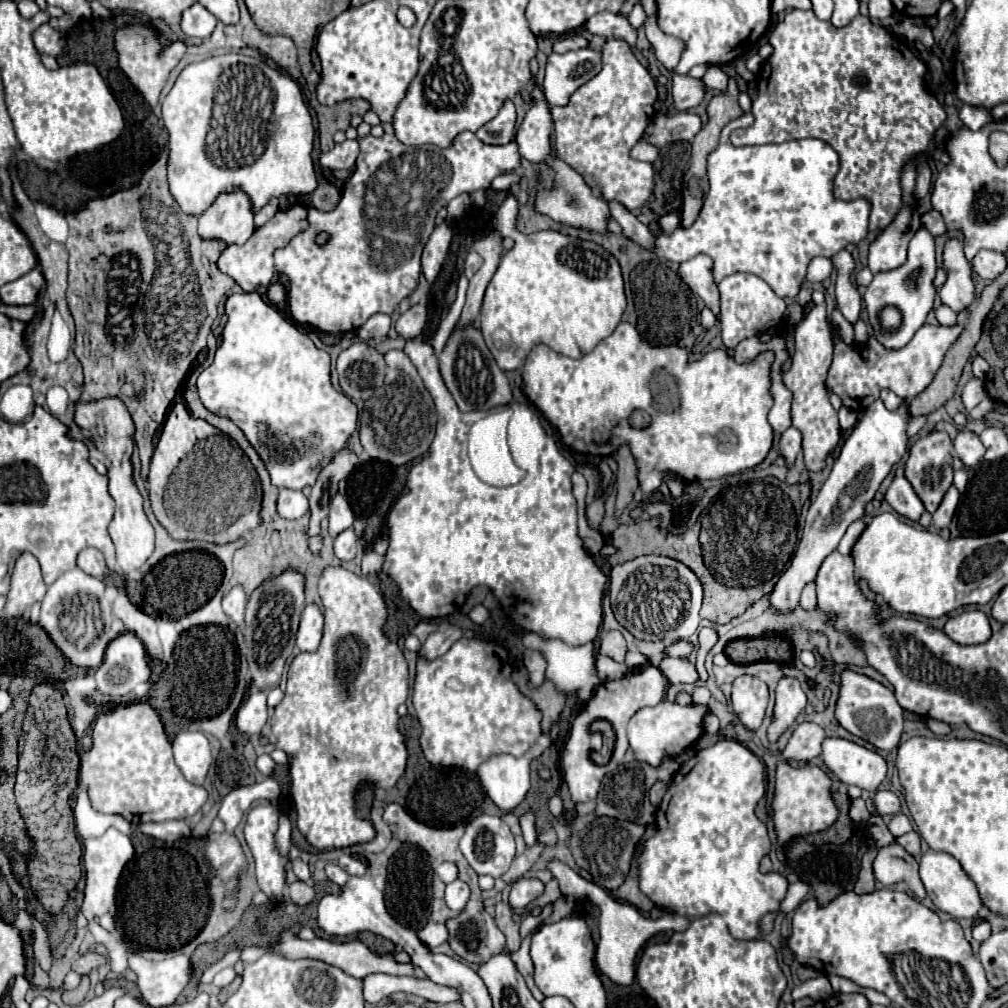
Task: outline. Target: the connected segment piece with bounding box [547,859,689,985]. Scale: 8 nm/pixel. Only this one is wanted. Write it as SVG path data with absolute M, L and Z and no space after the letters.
M551 859L547 861L547 869L553 873L553 877L559 881L559 889L565 897L573 897L573 899L589 899L593 901L599 909L601 909L601 919L599 919L599 933L601 939L597 943L595 949L595 967L601 975L609 977L613 983L617 985L631 985L635 981L635 959L637 953L641 951L641 947L645 945L645 941L659 933L659 931L683 931L689 923L689 919L679 917L675 913L667 913L659 919L651 919L651 917L643 917L639 913L639 909L635 909L629 903L617 901L615 897L611 897L609 891L601 889L599 885L585 881L579 873L575 873L571 867L567 867L561 859Z

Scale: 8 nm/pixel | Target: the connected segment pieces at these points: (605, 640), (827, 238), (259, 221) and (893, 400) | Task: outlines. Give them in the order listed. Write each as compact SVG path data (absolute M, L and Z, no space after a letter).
M609 631L601 637L599 641L599 653L601 655L607 655L611 657L613 661L617 663L625 663L625 653L627 653L627 647L625 647L625 639L619 631Z
M749 112L723 127L719 147L707 157L709 195L705 197L697 221L691 227L679 226L671 237L659 235L653 241L653 247L649 247L647 251L659 259L677 263L705 253L713 259L715 283L733 273L751 273L763 279L781 299L793 299L799 293L807 265L813 257L833 257L835 253L845 249L845 245L859 243L863 237L867 237L869 203L865 199L845 203L833 197L833 177L839 171L839 157L821 139L735 147L729 141L729 133L739 128L747 128L753 123L754 117Z
M273 197L273 199L269 199L269 203L265 205L265 207L261 207L261 211L255 215L255 225L257 227L261 227L263 223L267 223L273 215L275 215L275 211L279 209L279 201Z
M883 389L881 391L881 401L885 403L885 407L889 409L889 411L897 411L899 409L899 405L903 403L903 399L899 399L893 391L889 391L889 389Z

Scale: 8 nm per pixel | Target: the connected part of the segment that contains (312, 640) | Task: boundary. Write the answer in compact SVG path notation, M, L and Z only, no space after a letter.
M307 603L297 631L297 647L301 651L315 651L315 647L319 647L321 635L323 635L323 613L315 603Z

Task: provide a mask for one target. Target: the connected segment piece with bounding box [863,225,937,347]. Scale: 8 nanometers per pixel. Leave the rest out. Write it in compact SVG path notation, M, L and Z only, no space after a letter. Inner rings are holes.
M923 225L911 239L909 243L909 253L907 253L907 261L905 265L893 269L893 271L885 271L885 273L877 273L871 281L871 285L867 287L863 301L867 305L869 311L869 323L873 327L875 337L885 345L885 347L903 347L907 345L907 341L911 339L911 335L915 335L915 331L925 323L927 313L933 309L935 303L935 287L933 287L933 277L937 271L937 263L935 263L935 241L933 235L929 233L929 229ZM885 305L893 305L899 307L903 313L903 323L897 331L887 331L881 327L879 323L879 311Z

